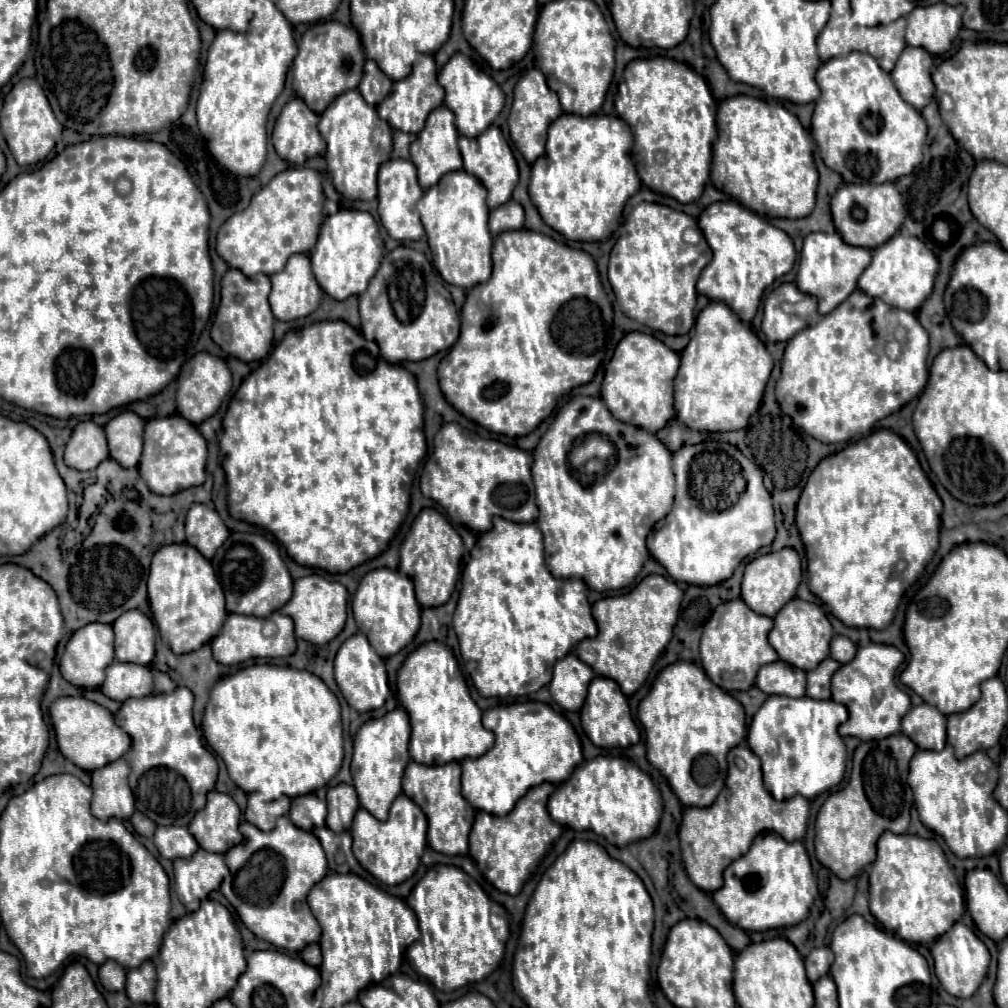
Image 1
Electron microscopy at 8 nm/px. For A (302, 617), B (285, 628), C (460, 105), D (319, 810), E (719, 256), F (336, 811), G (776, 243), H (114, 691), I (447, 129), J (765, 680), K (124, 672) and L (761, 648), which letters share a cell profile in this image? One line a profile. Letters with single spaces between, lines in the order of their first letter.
A
B
C
D
E G
F
H K
I
J
L

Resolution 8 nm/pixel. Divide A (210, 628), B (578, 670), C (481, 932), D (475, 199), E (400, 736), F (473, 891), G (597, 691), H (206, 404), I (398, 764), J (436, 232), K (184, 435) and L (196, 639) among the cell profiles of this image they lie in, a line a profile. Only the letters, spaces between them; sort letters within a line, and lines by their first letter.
A L
B
C F
D J
E I
G
H
K

